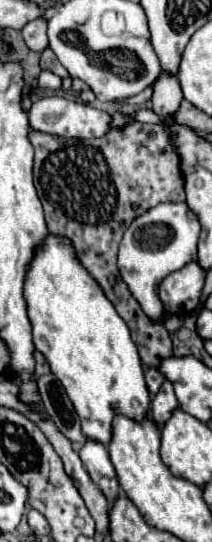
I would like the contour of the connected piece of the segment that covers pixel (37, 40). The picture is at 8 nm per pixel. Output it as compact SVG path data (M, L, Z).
M36 19L36 21L30 21L28 25L24 25L22 37L24 37L26 45L28 45L32 51L44 51L44 49L48 47L46 21L44 21L44 19Z

